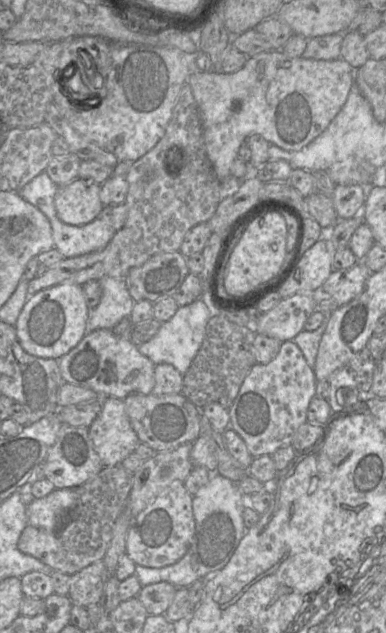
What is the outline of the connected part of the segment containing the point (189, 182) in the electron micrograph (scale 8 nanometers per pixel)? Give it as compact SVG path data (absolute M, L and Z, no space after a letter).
M187 83L181 89L164 136L153 149L131 164L126 179L129 189L124 202L128 207L125 225L116 232L105 248L73 258L64 258L50 267L42 276L29 281L28 298L58 284L82 285L91 280L98 281L106 276L125 278L130 269L143 265L152 256L158 253L179 251L186 234L197 224L208 222L214 215L222 199L221 182L216 177L207 157L199 110L191 87Z

